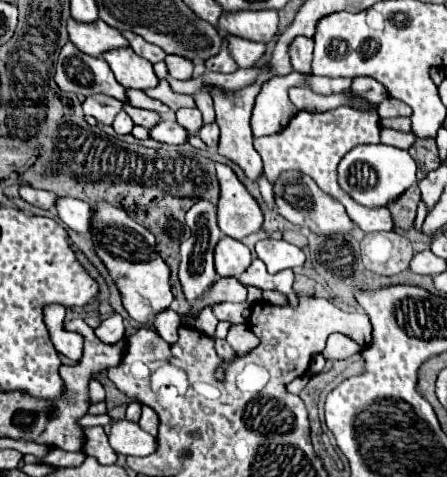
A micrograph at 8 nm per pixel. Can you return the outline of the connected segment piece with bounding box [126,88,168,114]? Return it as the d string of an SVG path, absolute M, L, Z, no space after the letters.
M128 88L128 90L126 90L126 96L128 96L128 104L132 104L132 106L136 106L136 108L154 110L154 112L160 112L160 114L168 112L168 106L166 106L166 104L162 104L160 100L154 100L154 98L150 98L150 96L146 96L146 92L142 92L142 90L132 90L132 88Z

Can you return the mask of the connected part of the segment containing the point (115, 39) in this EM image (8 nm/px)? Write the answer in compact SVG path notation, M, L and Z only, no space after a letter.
M70 18L68 20L68 34L70 34L70 42L80 52L86 52L90 56L102 56L108 50L130 46L128 40L116 28L108 26L102 20L90 22L90 24L80 24Z

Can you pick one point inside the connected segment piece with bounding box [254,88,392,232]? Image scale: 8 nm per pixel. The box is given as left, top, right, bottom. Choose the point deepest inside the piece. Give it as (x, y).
(313, 143)

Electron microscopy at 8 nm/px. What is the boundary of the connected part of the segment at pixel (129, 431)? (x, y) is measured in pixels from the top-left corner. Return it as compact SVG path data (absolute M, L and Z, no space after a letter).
M130 420L114 422L108 438L110 438L110 446L124 456L148 456L158 448L156 438Z

